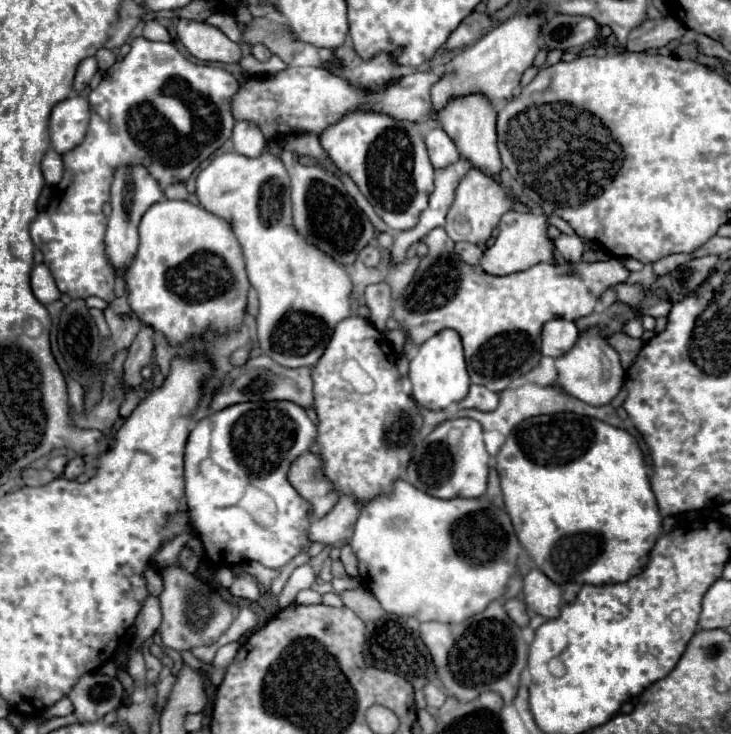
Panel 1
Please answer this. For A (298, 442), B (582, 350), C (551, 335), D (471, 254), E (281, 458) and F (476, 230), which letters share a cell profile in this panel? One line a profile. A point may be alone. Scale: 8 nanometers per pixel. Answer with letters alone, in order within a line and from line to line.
A E
B
C
D
F

